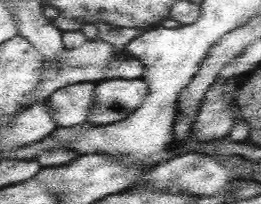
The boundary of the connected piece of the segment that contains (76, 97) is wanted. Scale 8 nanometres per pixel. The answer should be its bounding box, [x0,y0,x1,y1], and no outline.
[45,82,97,127]

